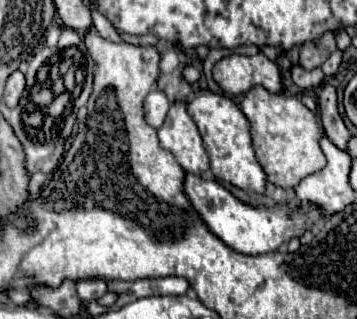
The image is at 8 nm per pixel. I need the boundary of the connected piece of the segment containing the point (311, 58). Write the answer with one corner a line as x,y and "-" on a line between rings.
325,32
325,36
313,40
313,44
303,44
301,46
301,54
299,54
299,64
305,70
313,70
317,66
321,66
331,52
335,52
335,34
333,32

